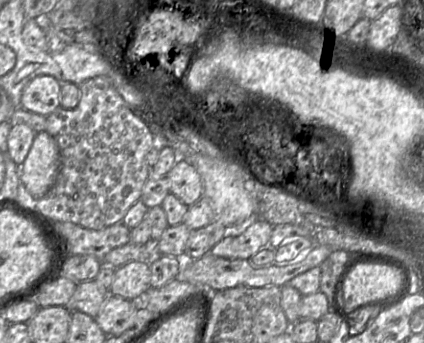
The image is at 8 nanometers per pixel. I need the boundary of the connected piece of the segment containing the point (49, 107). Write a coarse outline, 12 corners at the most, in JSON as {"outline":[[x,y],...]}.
{"outline":[[39,75],[21,107],[49,116],[60,106],[61,82]]}

